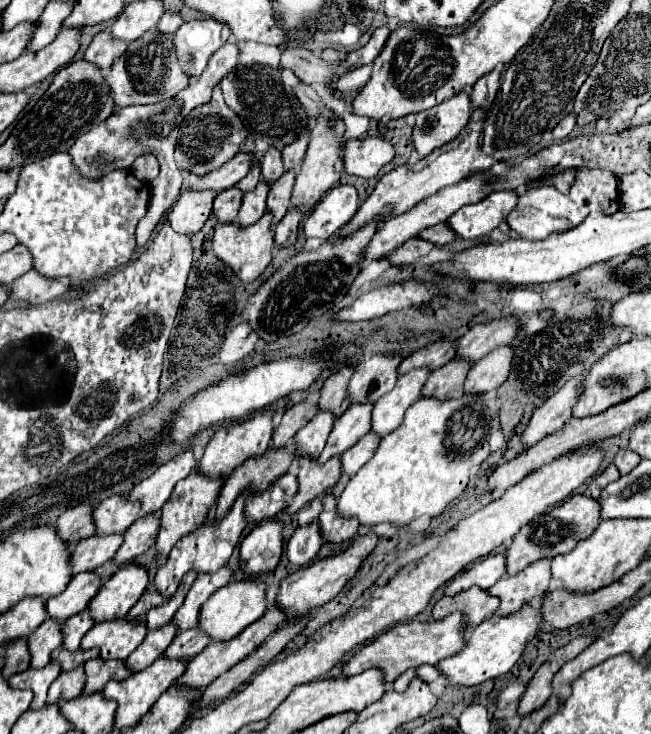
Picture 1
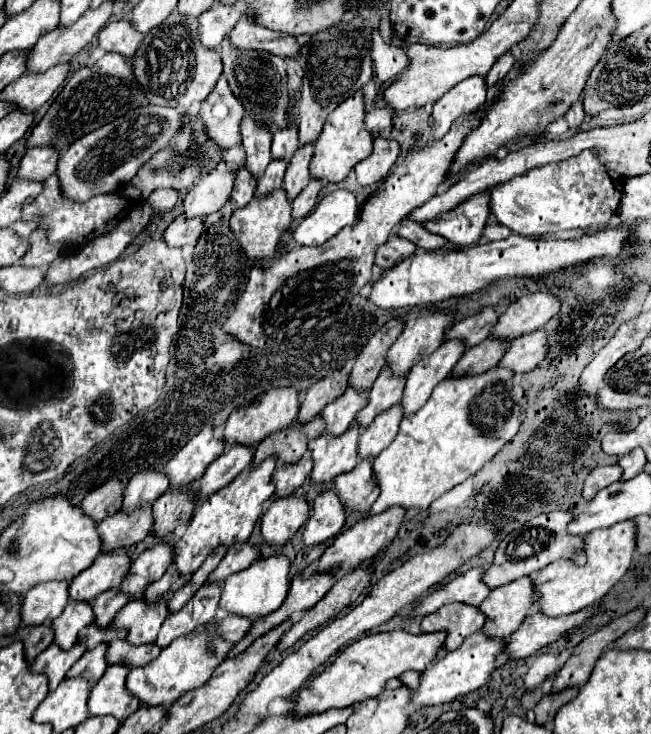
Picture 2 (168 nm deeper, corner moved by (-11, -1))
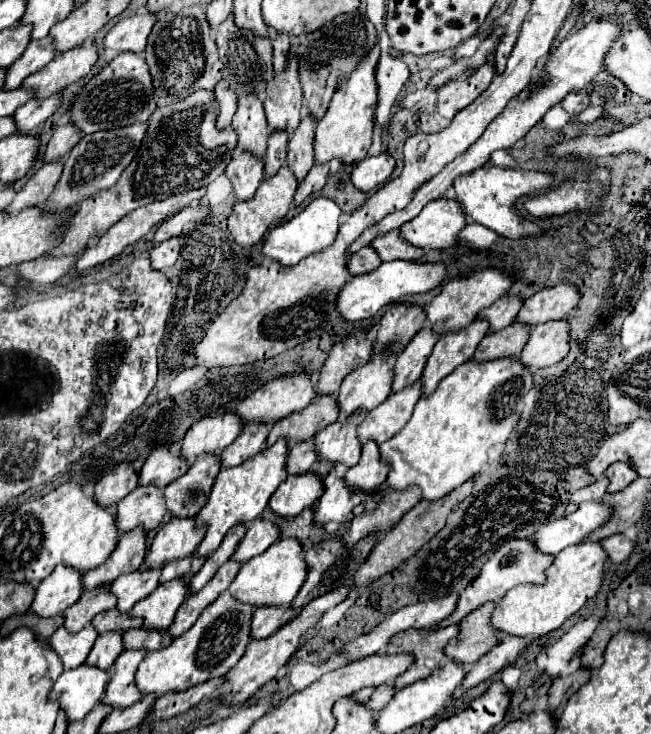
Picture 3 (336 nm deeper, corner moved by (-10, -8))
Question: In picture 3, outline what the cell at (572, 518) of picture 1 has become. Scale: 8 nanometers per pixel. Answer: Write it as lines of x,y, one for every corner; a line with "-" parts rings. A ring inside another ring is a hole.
513,538
507,540
489,560
487,564
483,564
479,576
465,588
465,592
459,596
459,604
453,612
451,618
443,620
439,626
449,626
449,624
459,624
469,612
473,612
475,608
479,608
485,602
495,602
497,598
503,598
505,592
509,592
511,588
519,586
519,584
527,584
527,582
535,582
541,584
547,580
545,570
553,564
553,556
551,554
543,554
535,548
535,540
531,538

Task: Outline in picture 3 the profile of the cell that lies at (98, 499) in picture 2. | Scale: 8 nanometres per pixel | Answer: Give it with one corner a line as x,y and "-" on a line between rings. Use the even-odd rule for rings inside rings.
119,464
119,468
111,470
107,476
103,476
95,486
95,504
101,508
111,508
119,500
127,496
127,492
133,492
137,488
137,472
131,464

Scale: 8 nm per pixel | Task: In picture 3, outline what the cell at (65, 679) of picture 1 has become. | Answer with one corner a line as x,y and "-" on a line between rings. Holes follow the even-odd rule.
105,632
103,636
97,636
85,664
97,666
103,670
109,670
113,666
113,660
123,652
121,644
121,632

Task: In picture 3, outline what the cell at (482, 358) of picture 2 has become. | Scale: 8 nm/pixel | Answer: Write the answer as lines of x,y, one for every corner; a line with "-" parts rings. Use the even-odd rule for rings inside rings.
509,324
499,332
491,332
479,342
471,360
489,362
499,358
519,358
519,352
527,342
529,332
531,328
525,324

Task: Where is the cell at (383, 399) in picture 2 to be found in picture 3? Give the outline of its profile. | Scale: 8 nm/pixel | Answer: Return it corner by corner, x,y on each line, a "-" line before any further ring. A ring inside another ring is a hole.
425,326
415,334
415,338
407,344
407,348
403,352
399,352
399,356
395,360
395,376
393,376
391,394
415,384
421,378
423,366
437,340
439,340
439,336
435,336
431,332
431,328

